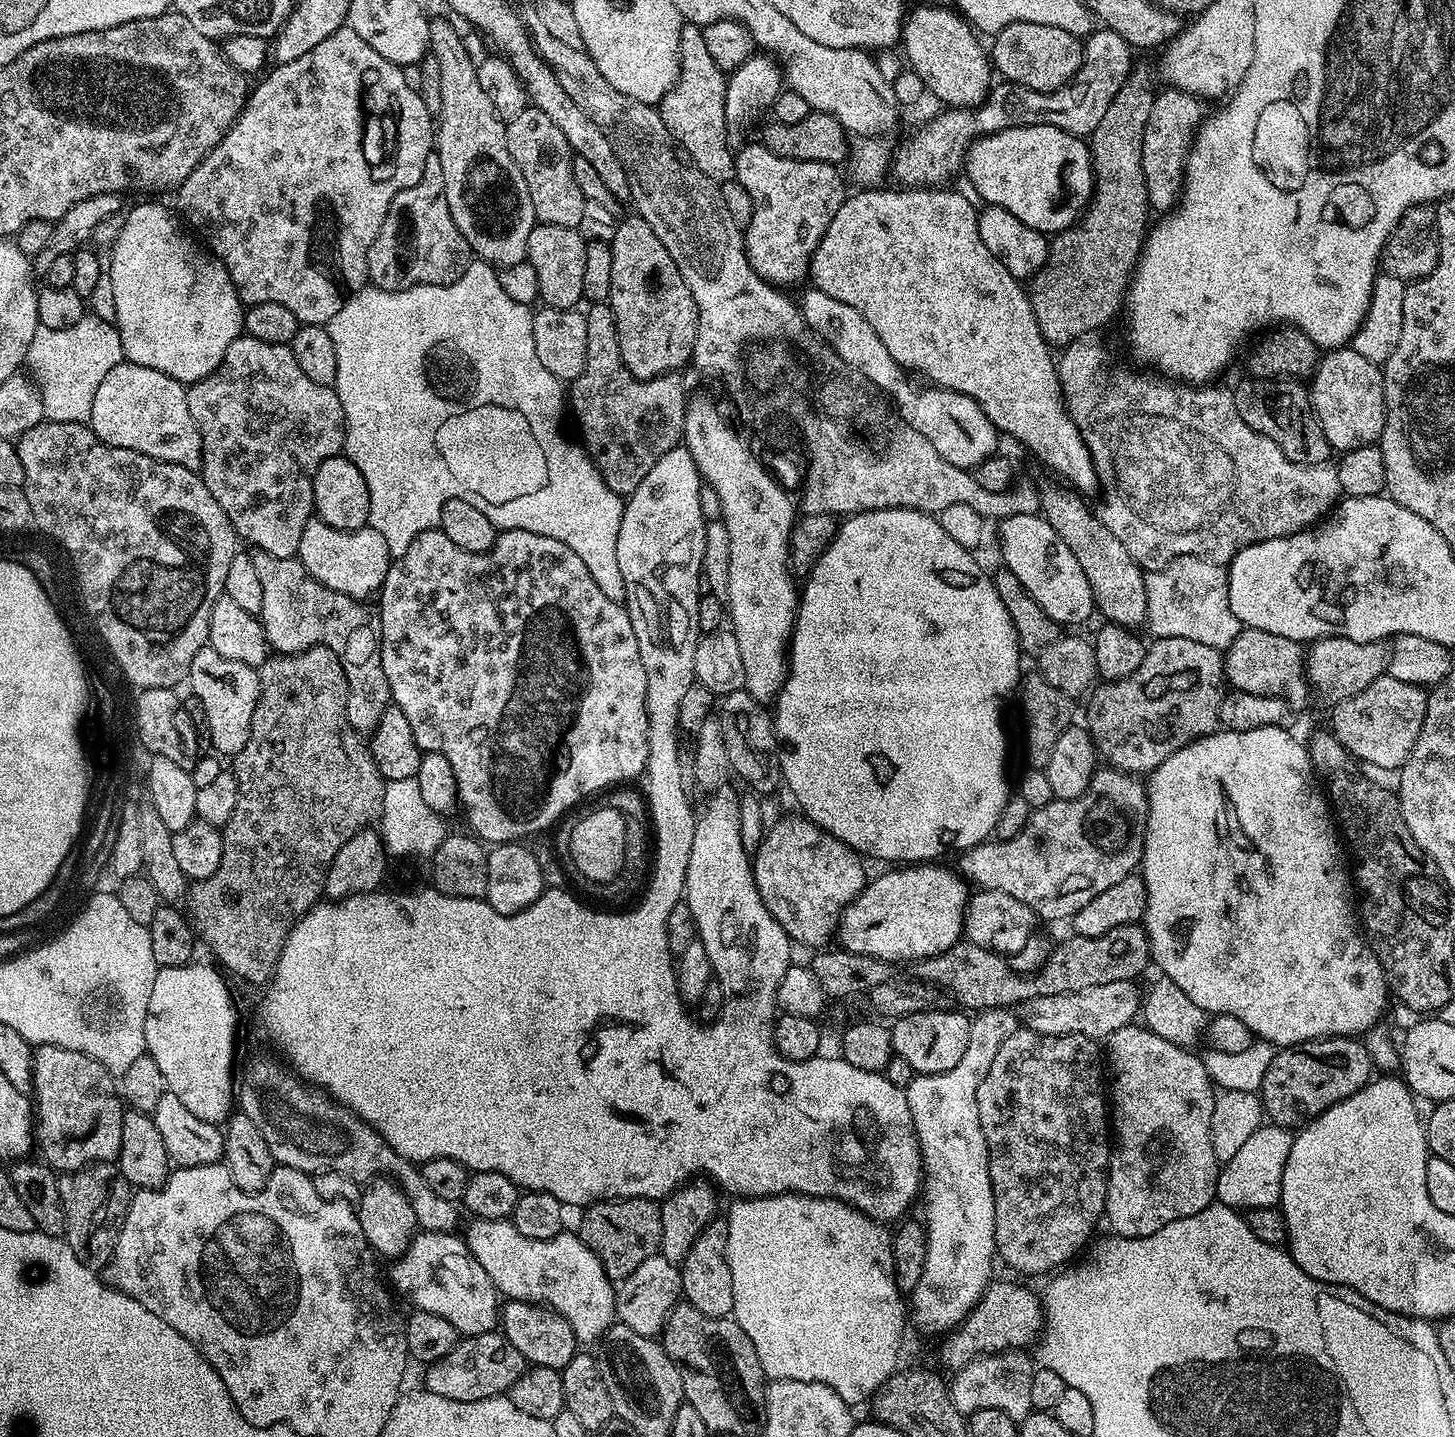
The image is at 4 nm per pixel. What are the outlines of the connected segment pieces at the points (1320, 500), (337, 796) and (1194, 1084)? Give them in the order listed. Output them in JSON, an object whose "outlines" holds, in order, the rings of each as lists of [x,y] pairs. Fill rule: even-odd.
{"outlines":[[[[1073,342],[1059,353],[1056,360],[1056,373],[1060,376],[1060,386],[1064,390],[1064,402],[1068,405],[1068,412],[1074,418],[1078,430],[1088,444],[1090,456],[1094,462],[1094,470],[1100,479],[1099,491],[1104,492],[1104,501],[1098,507],[1098,515],[1106,530],[1130,550],[1130,558],[1144,569],[1145,573],[1162,570],[1168,563],[1174,562],[1179,556],[1201,556],[1212,560],[1216,564],[1227,565],[1246,546],[1257,544],[1270,538],[1292,536],[1295,532],[1303,532],[1317,522],[1323,521],[1333,511],[1334,505],[1341,499],[1342,493],[1338,474],[1331,463],[1299,464],[1286,454],[1270,438],[1258,434],[1246,422],[1242,422],[1242,414],[1238,414],[1238,406],[1234,402],[1232,392],[1216,386],[1193,386],[1183,382],[1169,382],[1156,374],[1143,376],[1140,372],[1131,372],[1128,368],[1111,368],[1108,356],[1092,342]]],[[[319,644],[289,656],[272,654],[260,665],[258,671],[260,673],[260,697],[256,703],[254,718],[250,726],[250,738],[246,742],[246,746],[242,746],[239,754],[231,757],[230,760],[230,771],[238,782],[240,797],[238,798],[238,806],[234,806],[234,814],[230,814],[230,822],[225,824],[222,829],[224,837],[222,862],[218,866],[218,870],[214,870],[214,874],[210,874],[210,878],[197,880],[189,887],[186,902],[190,904],[188,912],[193,929],[198,931],[199,939],[203,943],[204,940],[208,943],[209,950],[214,955],[220,956],[219,967],[225,973],[233,972],[238,979],[245,980],[248,984],[264,986],[271,981],[275,973],[276,963],[280,960],[282,946],[286,942],[290,930],[324,896],[324,879],[330,870],[330,862],[334,862],[334,854],[338,854],[338,850],[342,850],[346,841],[354,838],[354,834],[361,828],[375,825],[379,821],[382,814],[386,781],[382,778],[378,766],[374,766],[371,747],[365,743],[359,732],[352,729],[348,721],[346,714],[348,679],[342,670],[342,662],[338,662],[338,654],[334,654],[334,650]]],[[[1133,1022],[1122,1026],[1122,1030],[1114,1030],[1114,1034],[1106,1040],[1106,1064],[1110,1069],[1110,1080],[1116,1083],[1116,1089],[1110,1092],[1110,1120],[1114,1125],[1114,1147],[1112,1157],[1108,1159],[1108,1189],[1106,1190],[1106,1202],[1104,1203],[1104,1216],[1106,1224],[1113,1228],[1116,1236],[1126,1238],[1146,1238],[1146,1234],[1154,1234],[1154,1230],[1162,1230],[1170,1222],[1178,1218],[1186,1218],[1190,1214],[1198,1214],[1198,1210],[1206,1210],[1216,1200],[1216,1183],[1219,1180],[1221,1165],[1214,1154],[1214,1142],[1210,1124],[1214,1114],[1214,1106],[1218,1095],[1217,1089],[1212,1083],[1208,1068],[1203,1059],[1195,1056],[1187,1047],[1166,1042],[1166,1038],[1158,1038],[1149,1028]]]]}

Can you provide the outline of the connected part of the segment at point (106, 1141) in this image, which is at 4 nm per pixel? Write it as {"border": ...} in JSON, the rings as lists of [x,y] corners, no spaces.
{"border":[[[41,1044],[32,1053],[31,1095],[34,1097],[34,1140],[43,1163],[49,1168],[60,1174],[77,1172],[79,1168],[112,1162],[119,1157],[126,1108],[117,1081],[104,1061],[90,1058],[87,1052],[66,1050],[62,1044]]]}

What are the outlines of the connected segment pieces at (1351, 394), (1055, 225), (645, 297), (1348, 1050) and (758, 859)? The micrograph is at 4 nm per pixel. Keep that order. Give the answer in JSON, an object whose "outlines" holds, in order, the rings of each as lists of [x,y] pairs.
{"outlines":[[[[1350,346],[1321,355],[1320,365],[1310,377],[1310,399],[1329,449],[1337,448],[1343,454],[1379,441],[1384,429],[1384,373],[1381,365],[1362,358]]],[[[1058,126],[1007,128],[972,141],[964,158],[967,183],[985,205],[1005,208],[1034,230],[1064,232],[1081,219],[1092,202],[1092,153],[1081,137]]],[[[635,214],[626,216],[617,223],[616,233],[610,241],[612,253],[614,254],[614,263],[610,278],[610,294],[606,301],[612,307],[612,313],[614,314],[614,326],[618,330],[618,350],[622,354],[622,362],[626,366],[626,370],[630,370],[630,374],[634,374],[634,378],[639,380],[658,378],[659,376],[665,376],[668,372],[679,373],[681,371],[680,367],[684,363],[687,365],[691,361],[692,351],[694,350],[694,338],[698,334],[698,310],[696,309],[696,303],[690,294],[690,286],[686,286],[686,282],[682,278],[674,258],[670,258],[670,250],[666,250],[666,246],[662,246],[662,242],[658,242],[658,234],[654,234],[654,230],[650,230],[650,222],[646,222],[641,216]]],[[[1329,1036],[1294,1044],[1277,1052],[1280,1053],[1270,1059],[1270,1070],[1266,1070],[1258,1095],[1267,1119],[1278,1127],[1299,1129],[1330,1110],[1330,1106],[1339,1100],[1362,1090],[1374,1076],[1370,1054],[1360,1038]]],[[[803,815],[788,816],[767,829],[764,841],[751,857],[754,882],[758,894],[765,903],[766,910],[780,923],[780,928],[797,945],[805,944],[811,950],[820,950],[831,945],[840,927],[840,917],[844,909],[855,900],[864,889],[866,875],[861,853],[854,851],[849,844],[822,831],[817,824]]]]}

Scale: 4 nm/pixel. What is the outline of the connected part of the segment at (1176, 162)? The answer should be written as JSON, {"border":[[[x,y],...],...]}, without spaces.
{"border":[[[1171,86],[1156,92],[1150,118],[1146,118],[1146,134],[1142,134],[1142,170],[1148,191],[1149,209],[1167,214],[1176,207],[1184,186],[1184,164],[1196,138],[1196,129],[1205,119],[1205,101]]]}

